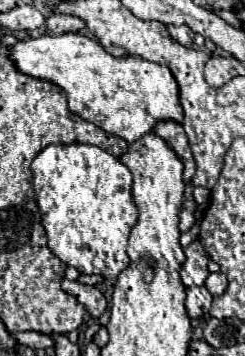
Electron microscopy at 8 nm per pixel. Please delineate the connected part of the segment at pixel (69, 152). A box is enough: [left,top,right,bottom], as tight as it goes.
[31,144,137,278]

